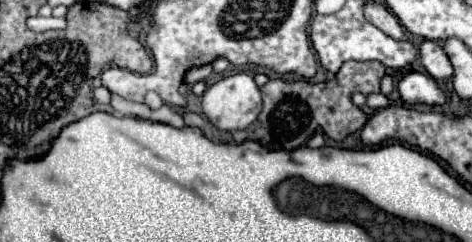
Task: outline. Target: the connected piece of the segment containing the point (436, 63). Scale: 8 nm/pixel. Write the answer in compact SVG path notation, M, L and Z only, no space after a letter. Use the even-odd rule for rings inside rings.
M424 41L420 45L420 61L434 79L448 79L454 73L450 59L446 57L442 45L436 41Z

